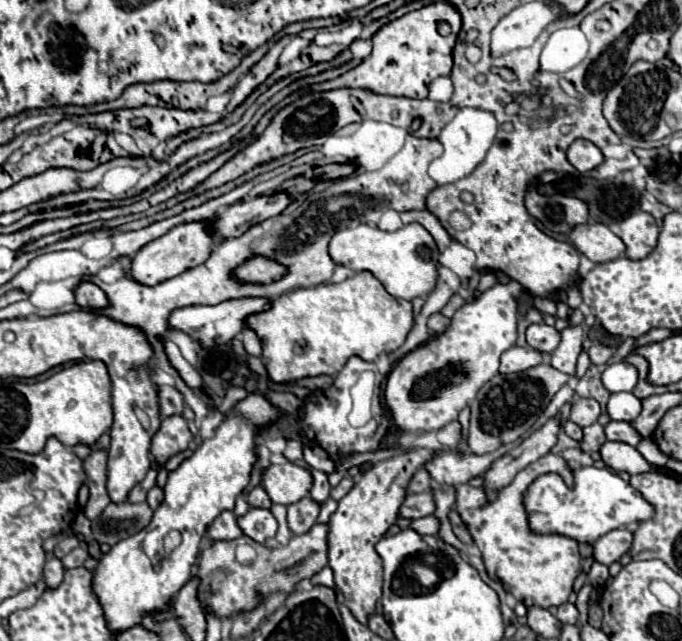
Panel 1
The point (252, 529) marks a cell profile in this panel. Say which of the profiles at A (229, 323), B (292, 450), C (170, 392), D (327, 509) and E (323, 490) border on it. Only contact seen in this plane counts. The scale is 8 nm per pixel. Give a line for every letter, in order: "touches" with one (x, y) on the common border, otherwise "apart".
A: apart
B: apart
C: apart
D: apart
E: apart

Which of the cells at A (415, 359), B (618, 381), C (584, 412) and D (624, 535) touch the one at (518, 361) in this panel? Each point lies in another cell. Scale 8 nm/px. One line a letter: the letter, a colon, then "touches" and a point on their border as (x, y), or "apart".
A: touches (500, 357)
B: apart
C: apart
D: apart

